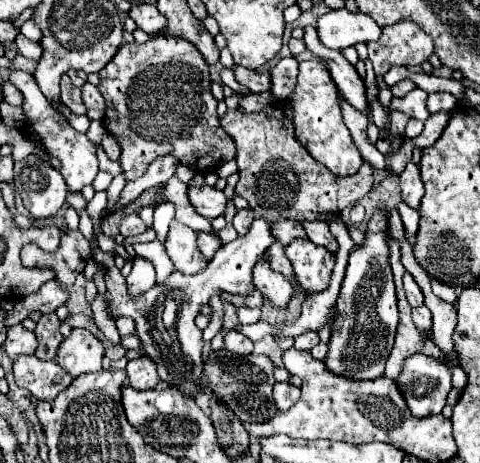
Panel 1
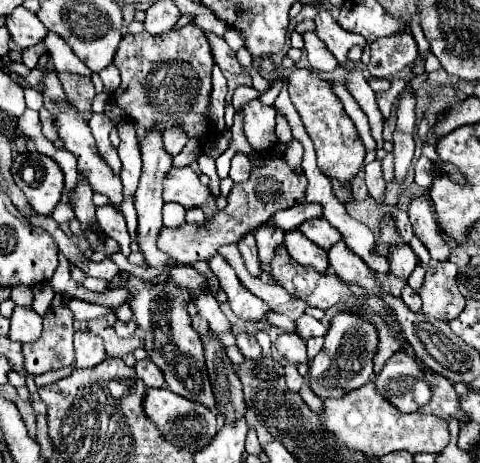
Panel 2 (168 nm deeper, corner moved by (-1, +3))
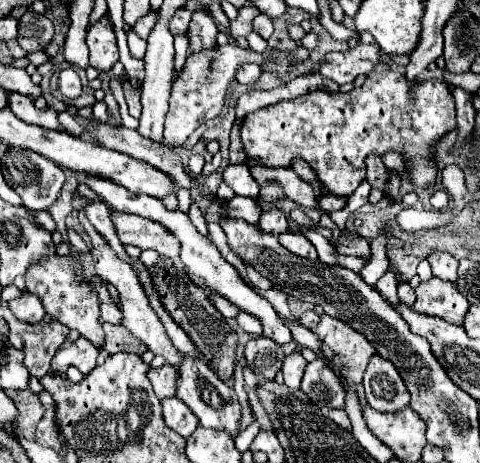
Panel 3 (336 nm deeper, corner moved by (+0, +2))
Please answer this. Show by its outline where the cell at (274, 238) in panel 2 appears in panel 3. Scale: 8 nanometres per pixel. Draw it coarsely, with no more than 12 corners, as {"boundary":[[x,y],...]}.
{"boundary":[[279,208],[263,212],[259,228],[275,236],[287,232],[287,216]]}

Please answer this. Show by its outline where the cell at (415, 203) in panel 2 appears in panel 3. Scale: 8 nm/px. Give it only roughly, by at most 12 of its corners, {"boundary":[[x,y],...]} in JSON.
{"boundary":[[445,252],[429,256],[437,278],[457,282],[459,262]]}

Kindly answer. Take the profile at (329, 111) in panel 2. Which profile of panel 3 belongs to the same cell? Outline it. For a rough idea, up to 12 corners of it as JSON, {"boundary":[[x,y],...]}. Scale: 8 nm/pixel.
{"boundary":[[373,70],[247,114],[245,154],[313,168],[335,196],[393,150],[433,188],[455,130],[441,80]]}

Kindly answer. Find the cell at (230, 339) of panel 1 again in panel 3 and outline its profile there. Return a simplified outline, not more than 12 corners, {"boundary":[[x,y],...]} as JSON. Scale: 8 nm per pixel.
{"boundary":[[259,336],[247,342],[247,366],[259,380],[275,380],[285,352]]}

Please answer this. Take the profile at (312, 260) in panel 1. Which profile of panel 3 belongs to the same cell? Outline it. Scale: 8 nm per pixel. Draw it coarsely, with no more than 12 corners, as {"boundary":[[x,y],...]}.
{"boundary":[[301,232],[279,234],[289,252],[317,260],[315,246]]}

